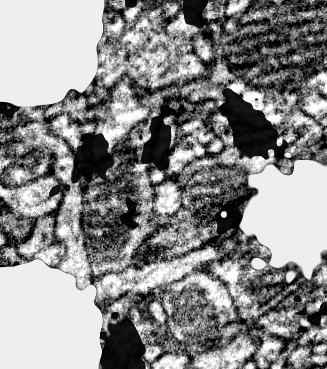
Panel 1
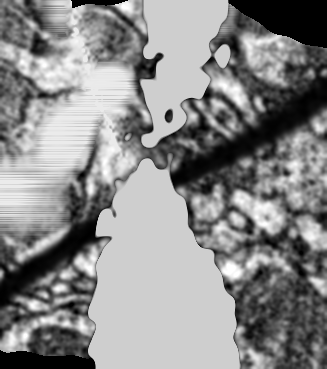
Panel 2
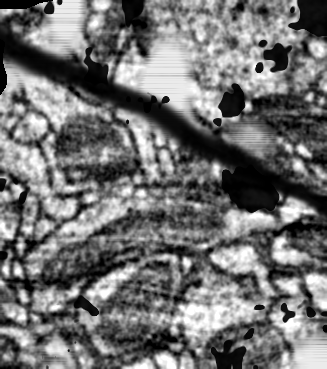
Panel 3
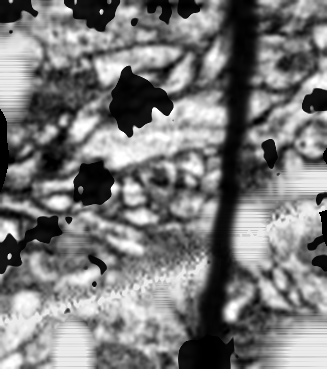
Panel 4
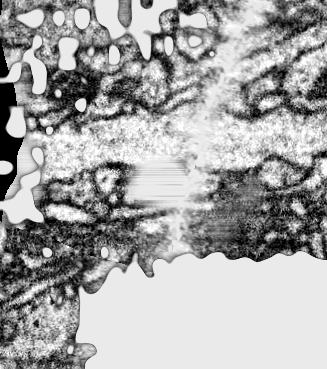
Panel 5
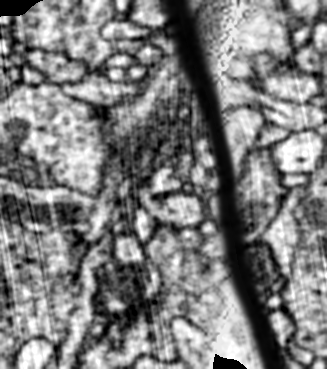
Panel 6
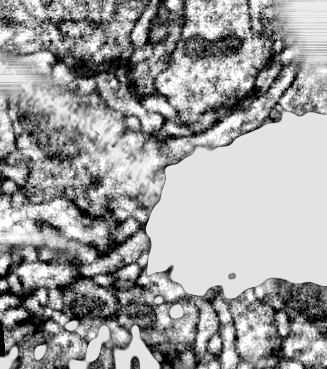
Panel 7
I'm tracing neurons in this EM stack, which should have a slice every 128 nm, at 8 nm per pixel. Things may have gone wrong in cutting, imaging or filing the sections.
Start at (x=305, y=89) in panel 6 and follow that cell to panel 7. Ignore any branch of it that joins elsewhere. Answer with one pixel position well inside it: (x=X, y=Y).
(x=256, y=340)

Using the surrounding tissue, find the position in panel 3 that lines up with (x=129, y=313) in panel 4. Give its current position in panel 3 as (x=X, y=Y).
(x=222, y=299)

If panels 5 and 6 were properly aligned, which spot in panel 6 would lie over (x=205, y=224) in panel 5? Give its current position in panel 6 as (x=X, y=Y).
(x=155, y=160)

